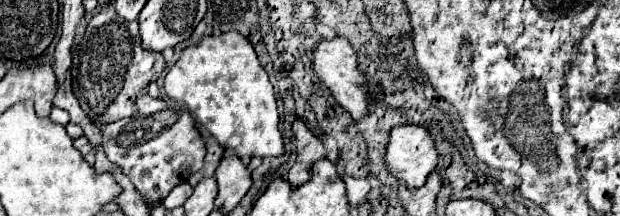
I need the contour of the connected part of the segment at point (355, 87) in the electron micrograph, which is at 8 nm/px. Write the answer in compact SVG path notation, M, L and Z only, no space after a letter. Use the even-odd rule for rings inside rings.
M334 38L334 40L320 40L314 50L314 72L318 78L328 86L336 102L350 112L354 120L360 120L364 114L368 114L368 82L366 76L358 70L358 54L352 50L350 42L346 38Z

